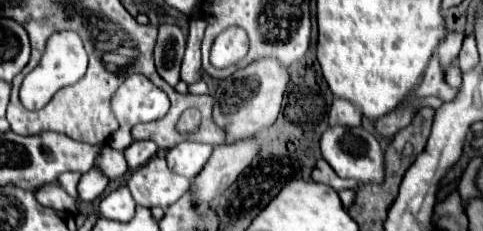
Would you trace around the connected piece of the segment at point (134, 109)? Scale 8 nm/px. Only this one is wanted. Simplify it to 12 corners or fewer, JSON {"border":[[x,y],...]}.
{"border":[[130,75],[112,99],[120,123],[110,137],[124,151],[132,127],[162,119],[168,95]]}

